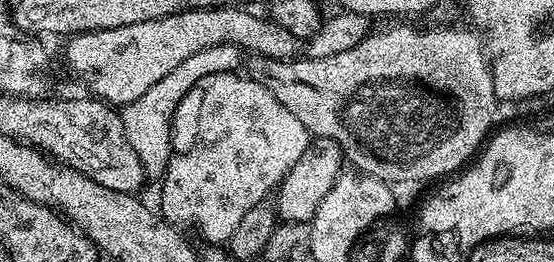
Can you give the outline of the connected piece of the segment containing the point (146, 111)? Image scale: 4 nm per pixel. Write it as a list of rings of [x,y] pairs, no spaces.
[[[225,43],[220,47],[210,47],[208,51],[193,53],[193,57],[181,61],[173,73],[168,73],[166,77],[161,77],[153,89],[141,93],[137,101],[126,104],[122,108],[123,128],[125,137],[129,145],[133,145],[133,153],[143,163],[144,172],[151,175],[155,181],[162,180],[167,173],[167,163],[171,160],[173,148],[171,148],[171,118],[175,115],[175,110],[183,103],[183,98],[194,89],[198,88],[204,81],[210,80],[213,75],[226,75],[234,72],[239,63],[240,48],[234,43]]]

